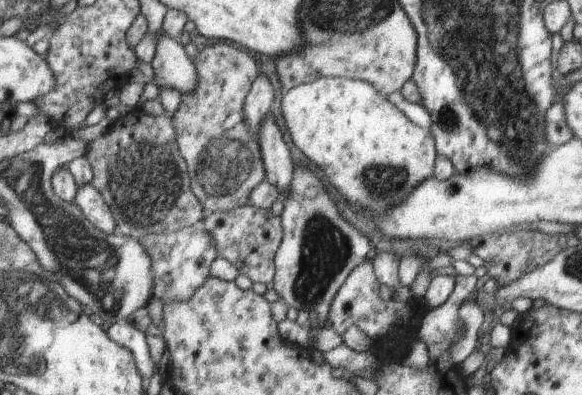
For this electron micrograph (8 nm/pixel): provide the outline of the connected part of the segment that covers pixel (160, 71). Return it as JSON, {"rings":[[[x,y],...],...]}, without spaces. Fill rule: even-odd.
{"rings":[[[161,28],[150,64],[158,90],[170,88],[180,94],[190,94],[196,88],[196,70],[192,58],[186,55],[177,39],[168,38]]]}

